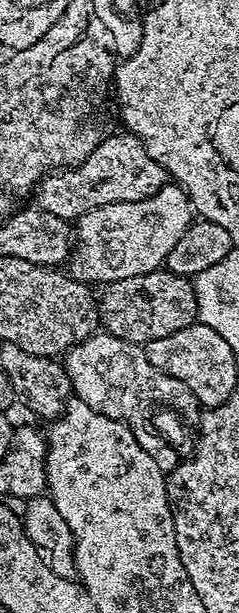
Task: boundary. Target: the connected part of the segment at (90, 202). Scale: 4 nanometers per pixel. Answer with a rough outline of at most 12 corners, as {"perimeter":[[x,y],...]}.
{"perimeter":[[111,133],[78,167],[50,171],[36,206],[76,221],[143,201],[165,170],[137,137]]}

